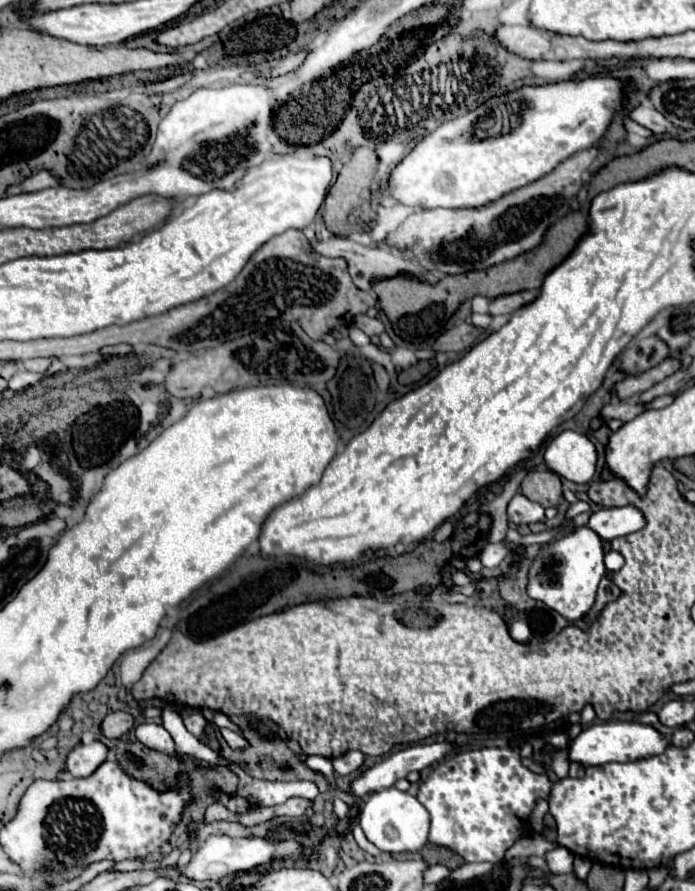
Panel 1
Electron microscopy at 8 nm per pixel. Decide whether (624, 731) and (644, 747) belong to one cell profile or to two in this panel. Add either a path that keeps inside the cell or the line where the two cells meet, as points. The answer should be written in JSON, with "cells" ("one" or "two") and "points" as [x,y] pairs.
{"cells":"one","points":[[641,739]]}

